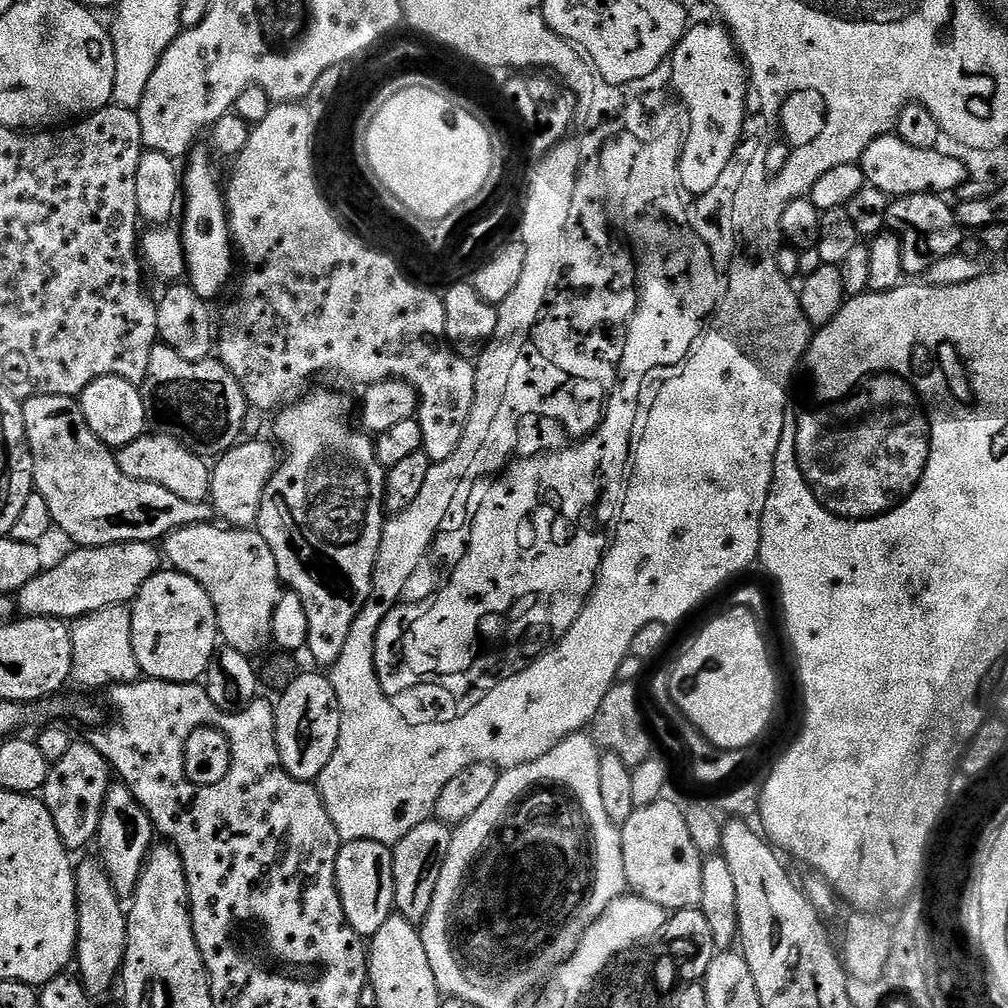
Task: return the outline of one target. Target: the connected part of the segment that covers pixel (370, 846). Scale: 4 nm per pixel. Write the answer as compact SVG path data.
M350 840L341 847L336 863L336 885L342 898L346 922L362 938L378 934L382 922L394 915L396 879L392 869L392 848L373 840Z

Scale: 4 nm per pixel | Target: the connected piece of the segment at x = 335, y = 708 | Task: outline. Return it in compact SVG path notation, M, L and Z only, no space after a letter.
M304 672L297 680L290 681L288 689L281 694L280 701L275 701L274 704L280 765L294 779L309 782L319 781L322 770L326 770L338 746L340 733L338 694L334 694L334 686L327 675L316 672Z

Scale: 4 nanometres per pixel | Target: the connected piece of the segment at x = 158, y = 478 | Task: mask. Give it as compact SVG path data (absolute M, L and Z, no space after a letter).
M145 434L115 453L122 474L142 482L166 486L170 494L190 502L207 501L212 491L212 468L205 457L194 454L174 438L159 434Z

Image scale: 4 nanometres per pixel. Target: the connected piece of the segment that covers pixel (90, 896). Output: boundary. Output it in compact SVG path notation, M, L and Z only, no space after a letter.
M97 862L77 865L75 882L76 909L79 916L79 934L75 961L81 984L88 995L99 998L109 992L119 977L124 963L125 938L128 936L127 915L120 908L121 897L110 884L110 878Z

